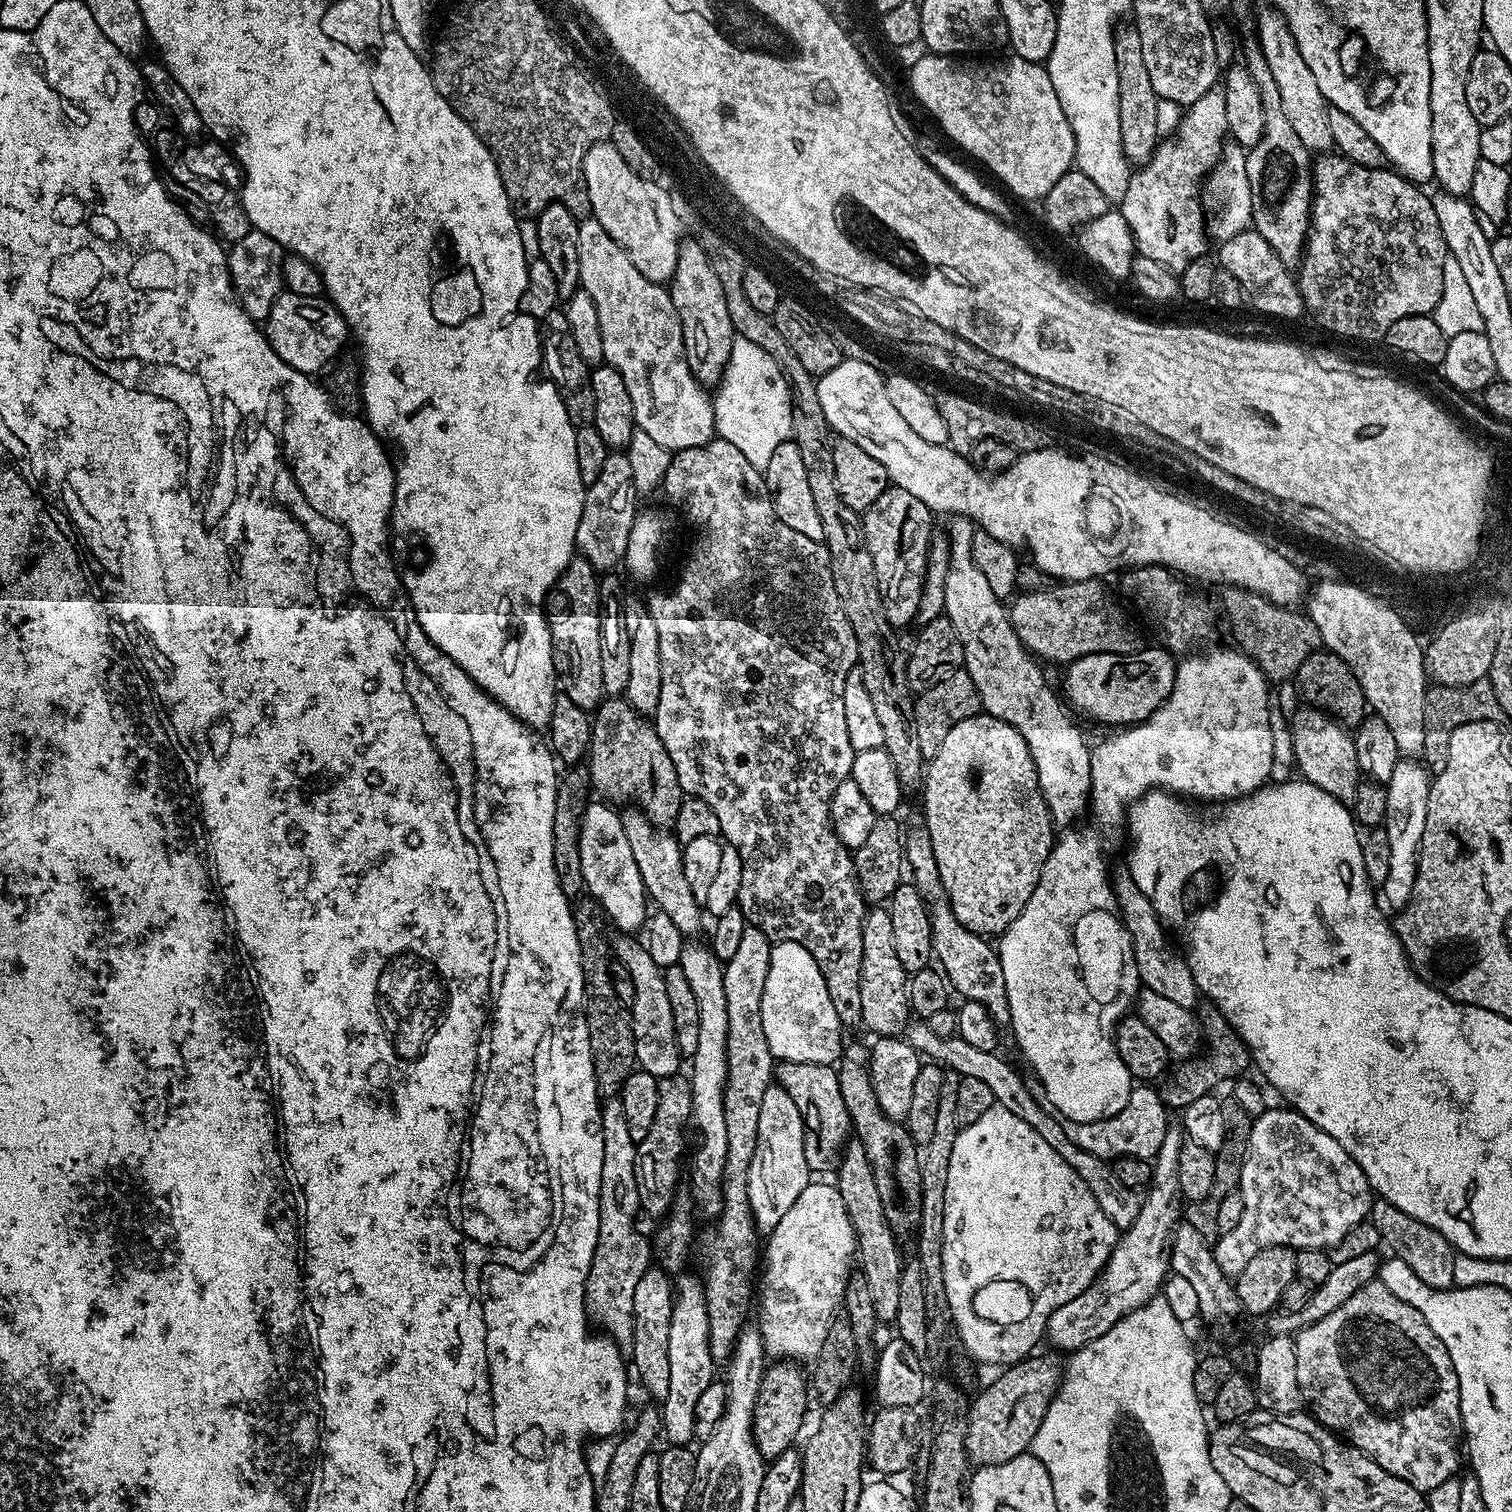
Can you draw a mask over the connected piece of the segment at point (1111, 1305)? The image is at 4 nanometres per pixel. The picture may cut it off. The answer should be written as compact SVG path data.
M1169 1127L1166 1138L1162 1138L1162 1150L1158 1150L1155 1161L1152 1164L1152 1185L1147 1189L1143 1197L1140 1211L1136 1214L1136 1220L1130 1227L1123 1229L1122 1235L1112 1251L1110 1258L1104 1263L1100 1275L1092 1281L1092 1284L1078 1298L1066 1302L1066 1306L1058 1306L1054 1314L1050 1314L1046 1329L1046 1340L1049 1340L1056 1349L1064 1354L1072 1354L1081 1348L1085 1348L1094 1338L1102 1338L1106 1330L1110 1330L1122 1318L1126 1318L1134 1310L1144 1307L1152 1301L1152 1297L1163 1289L1166 1277L1170 1272L1169 1248L1172 1233L1176 1231L1182 1220L1182 1197L1180 1183L1178 1182L1178 1154L1182 1150L1186 1137L1179 1127Z

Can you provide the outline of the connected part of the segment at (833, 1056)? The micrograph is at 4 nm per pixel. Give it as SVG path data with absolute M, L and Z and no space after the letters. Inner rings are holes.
M777 941L771 950L766 990L762 994L762 1028L777 1061L835 1065L843 1052L844 1027L814 956L800 943Z

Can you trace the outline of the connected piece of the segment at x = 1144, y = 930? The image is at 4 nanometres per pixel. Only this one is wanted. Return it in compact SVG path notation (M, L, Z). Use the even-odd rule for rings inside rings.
M1120 870L1117 876L1115 873L1114 891L1118 915L1132 939L1134 962L1138 966L1141 985L1154 990L1154 994L1163 994L1165 998L1170 998L1170 1002L1178 1002L1178 1006L1195 1009L1198 993L1192 971L1187 959L1168 945L1168 940L1164 937L1165 925L1160 923L1160 915L1154 910L1152 900L1146 898L1142 890L1138 890L1138 886L1132 881L1132 875L1127 870Z

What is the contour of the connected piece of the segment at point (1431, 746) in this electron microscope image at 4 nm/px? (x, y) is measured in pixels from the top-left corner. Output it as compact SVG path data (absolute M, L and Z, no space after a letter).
M1491 679L1470 682L1466 686L1436 684L1429 687L1425 694L1425 742L1422 753L1424 767L1432 774L1442 770L1450 746L1450 734L1454 734L1458 726L1466 722L1494 722L1504 726L1509 720L1510 717L1505 714L1498 702Z

